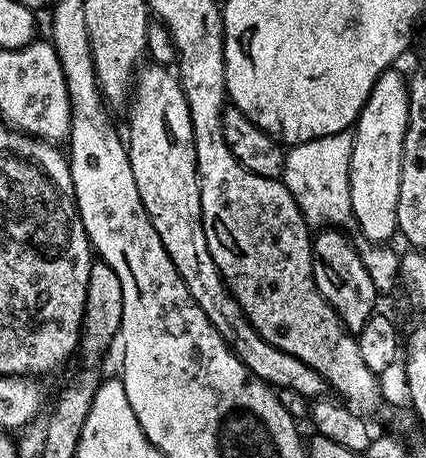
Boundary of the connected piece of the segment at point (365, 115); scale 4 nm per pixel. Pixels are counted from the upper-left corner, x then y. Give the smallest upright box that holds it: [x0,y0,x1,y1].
[350,68,410,243]

